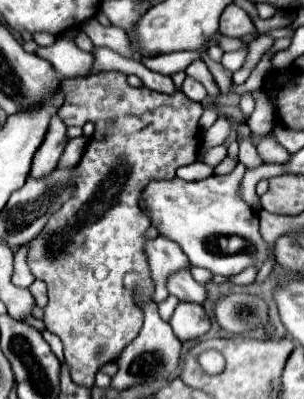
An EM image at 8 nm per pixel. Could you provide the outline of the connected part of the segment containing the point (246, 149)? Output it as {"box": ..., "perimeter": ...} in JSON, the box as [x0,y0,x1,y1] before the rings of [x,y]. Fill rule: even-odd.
{"box":[238,136,262,168],"perimeter":[[[250,136],[242,138],[240,142],[240,156],[238,156],[238,162],[242,162],[246,168],[256,168],[262,164],[262,158],[258,154],[258,150],[252,146],[250,142]]]}

